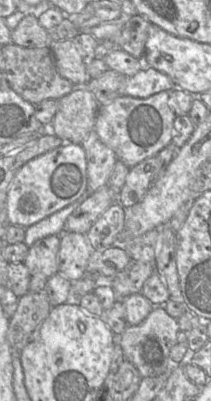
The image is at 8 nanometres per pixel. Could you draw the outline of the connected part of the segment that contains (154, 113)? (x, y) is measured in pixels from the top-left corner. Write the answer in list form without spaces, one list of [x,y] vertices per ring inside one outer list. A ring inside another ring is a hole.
[[[161,91],[148,98],[119,96],[110,103],[100,105],[94,131],[115,152],[119,161],[132,168],[171,144],[176,115],[169,105],[169,97],[170,91]]]

